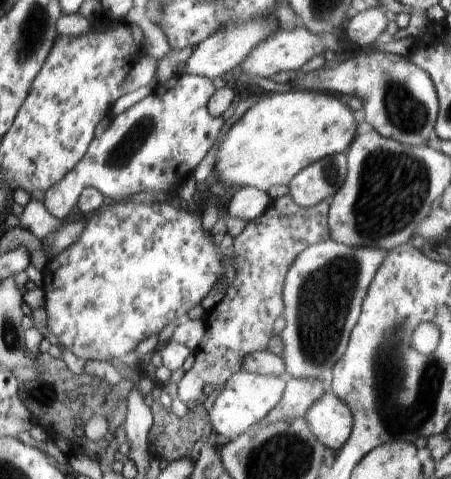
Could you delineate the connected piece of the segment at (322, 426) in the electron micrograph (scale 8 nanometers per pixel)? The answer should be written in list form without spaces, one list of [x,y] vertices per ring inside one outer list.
[[[333,392],[318,398],[305,416],[320,444],[330,450],[341,451],[354,430],[354,414],[345,401]]]

